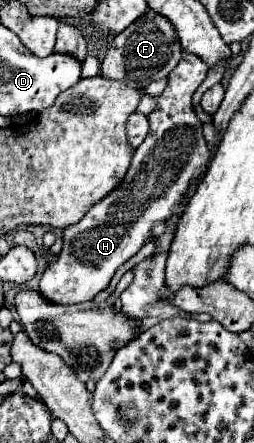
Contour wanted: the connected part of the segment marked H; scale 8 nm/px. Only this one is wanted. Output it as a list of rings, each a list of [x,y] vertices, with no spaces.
[[[182,54],[178,66],[166,78],[168,84],[166,84],[164,92],[156,98],[156,102],[160,104],[160,110],[156,110],[156,112],[152,112],[148,116],[150,134],[136,148],[130,170],[124,176],[122,184],[116,190],[112,190],[112,194],[108,194],[108,198],[94,204],[78,224],[64,228],[64,236],[62,236],[64,238],[64,248],[58,254],[56,262],[46,268],[46,272],[44,272],[42,280],[40,280],[40,294],[48,302],[56,302],[56,304],[62,304],[62,306],[82,304],[82,302],[92,300],[98,292],[106,290],[112,276],[116,274],[116,270],[124,262],[128,262],[152,238],[150,228],[156,222],[168,220],[172,208],[184,200],[192,180],[200,178],[204,174],[204,170],[208,166],[208,160],[210,160],[210,152],[208,152],[206,140],[202,136],[202,122],[198,120],[196,112],[192,110],[192,94],[202,84],[206,74],[208,74],[208,66],[204,66],[204,62],[198,56]]]

